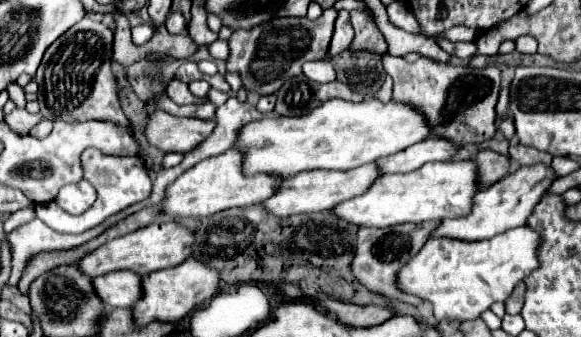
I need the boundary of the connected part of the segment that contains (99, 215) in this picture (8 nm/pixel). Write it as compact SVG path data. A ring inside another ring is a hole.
M89 150L83 156L85 162L85 178L93 184L97 190L97 200L95 204L83 212L81 215L71 215L57 206L54 201L36 204L36 217L43 220L49 228L55 232L65 232L65 234L81 234L85 230L91 230L105 222L109 216L129 208L135 202L141 202L151 196L151 178L147 170L143 168L139 158L117 158L117 156L101 156L97 150Z

